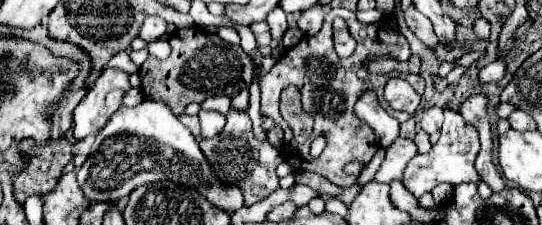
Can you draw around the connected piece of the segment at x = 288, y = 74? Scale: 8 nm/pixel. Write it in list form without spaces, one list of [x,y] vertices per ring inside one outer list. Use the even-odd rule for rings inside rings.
[[[382,19],[380,23],[374,23],[374,25],[364,25],[364,23],[356,21],[352,25],[350,35],[358,43],[356,51],[350,57],[340,59],[336,55],[336,51],[332,49],[332,21],[326,21],[324,27],[320,29],[320,33],[316,33],[312,37],[304,37],[296,47],[288,49],[284,53],[284,57],[276,61],[276,65],[272,67],[270,73],[260,77],[262,113],[264,115],[268,115],[276,121],[276,97],[280,97],[280,93],[288,85],[294,85],[300,91],[304,111],[314,117],[312,139],[318,137],[320,133],[324,133],[328,139],[324,153],[318,159],[312,159],[308,143],[300,145],[298,153],[294,155],[294,139],[284,137],[284,153],[286,153],[288,163],[296,171],[314,171],[314,173],[326,177],[328,181],[336,183],[338,187],[350,187],[356,181],[356,177],[344,173],[344,163],[350,163],[350,161],[368,163],[376,151],[372,129],[354,117],[354,103],[366,89],[374,89],[378,93],[378,97],[382,99],[382,91],[390,77],[388,75],[372,75],[364,67],[366,61],[374,55],[380,55],[380,49],[410,49],[406,37],[402,37],[398,31],[390,29],[386,19]],[[372,49],[378,49],[378,53],[372,53]]]

